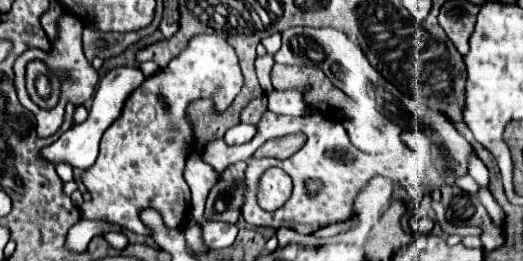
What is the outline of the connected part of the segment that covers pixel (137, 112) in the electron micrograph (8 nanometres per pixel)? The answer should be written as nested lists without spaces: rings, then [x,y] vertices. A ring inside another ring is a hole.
[[[197,34],[189,40],[185,52],[175,56],[161,72],[147,78],[139,88],[135,88],[125,100],[125,110],[121,110],[121,118],[117,118],[103,134],[101,148],[95,164],[87,168],[81,176],[87,192],[91,194],[91,202],[81,204],[81,216],[89,220],[103,220],[117,226],[129,226],[135,234],[147,236],[147,230],[141,226],[139,210],[153,206],[163,214],[167,226],[181,226],[183,218],[189,212],[189,186],[183,178],[185,168],[185,140],[193,140],[191,124],[185,120],[185,108],[195,98],[213,98],[217,110],[225,110],[233,98],[243,88],[243,74],[237,62],[237,54],[229,46],[223,36],[215,34]]]

